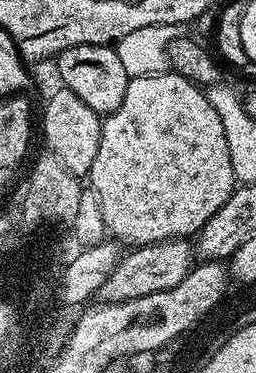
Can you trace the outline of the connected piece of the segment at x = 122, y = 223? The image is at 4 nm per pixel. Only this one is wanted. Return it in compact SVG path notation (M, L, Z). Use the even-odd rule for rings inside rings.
M172 70L156 72L153 76L135 76L130 79L127 94L123 94L123 102L119 106L119 110L110 112L104 117L101 126L99 154L95 154L95 162L91 166L87 180L99 194L103 222L108 235L126 245L129 243L129 246L196 237L197 231L207 223L211 214L215 214L215 210L219 210L219 206L223 206L223 202L227 202L227 198L233 193L235 187L231 170L231 154L227 150L227 134L223 130L223 122L219 118L219 114L215 114L215 106L211 106L208 95L198 85Z

